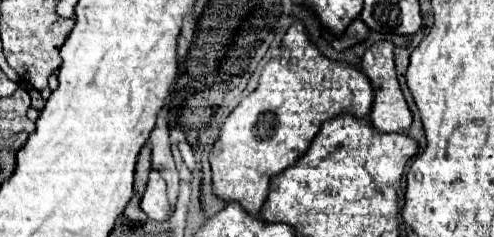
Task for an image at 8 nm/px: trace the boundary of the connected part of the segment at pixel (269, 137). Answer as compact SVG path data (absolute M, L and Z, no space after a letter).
M297 20L287 30L287 34L281 40L281 48L283 50L279 50L279 56L265 64L259 78L259 86L247 98L243 98L241 104L227 116L221 128L221 136L217 138L209 154L209 162L213 170L213 192L219 198L239 202L253 216L261 212L261 206L267 200L271 176L277 176L285 168L293 166L309 150L309 144L313 142L313 138L317 136L325 120L331 120L341 112L365 118L369 116L373 98L375 98L369 78L359 68L347 62L325 58L315 48L315 44L309 42L301 20Z

